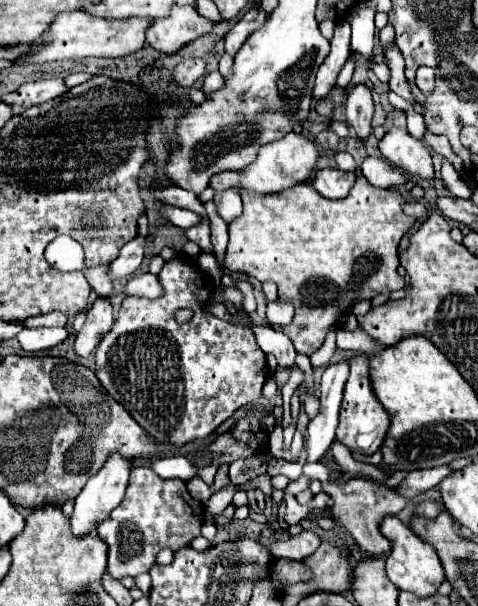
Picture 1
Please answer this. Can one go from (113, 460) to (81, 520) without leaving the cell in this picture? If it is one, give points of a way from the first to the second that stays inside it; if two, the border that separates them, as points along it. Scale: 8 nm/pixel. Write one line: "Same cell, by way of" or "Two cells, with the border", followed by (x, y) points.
Same cell, by way of (104, 491), (94, 496)

